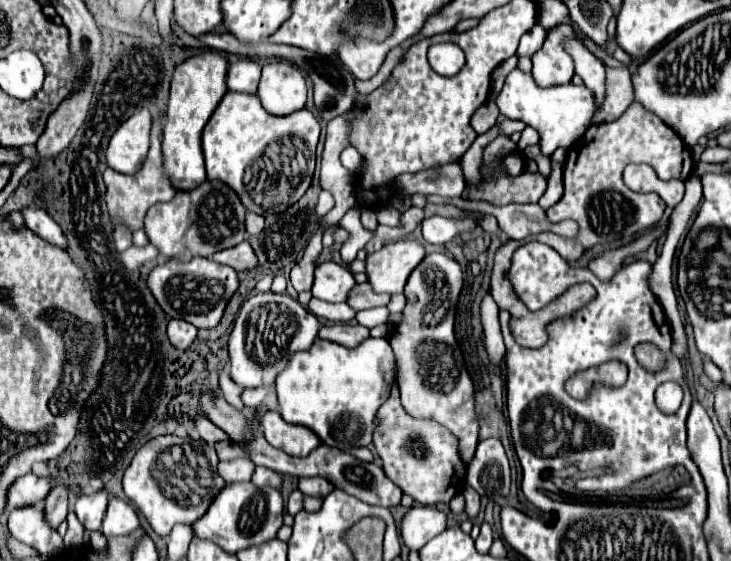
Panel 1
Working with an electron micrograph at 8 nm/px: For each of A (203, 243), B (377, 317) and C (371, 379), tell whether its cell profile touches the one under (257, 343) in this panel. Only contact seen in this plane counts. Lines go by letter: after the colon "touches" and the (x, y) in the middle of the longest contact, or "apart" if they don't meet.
A: apart
B: apart
C: touches (289, 359)

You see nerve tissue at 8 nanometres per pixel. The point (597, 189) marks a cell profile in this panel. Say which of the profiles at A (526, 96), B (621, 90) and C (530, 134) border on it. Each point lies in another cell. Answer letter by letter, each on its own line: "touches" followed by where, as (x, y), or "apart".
A: touches (580, 136)
B: touches (615, 119)
C: apart

